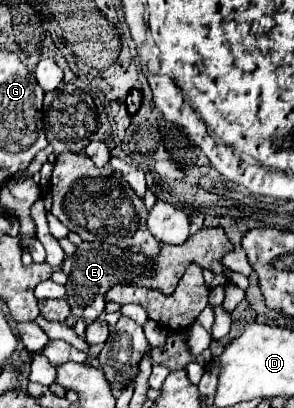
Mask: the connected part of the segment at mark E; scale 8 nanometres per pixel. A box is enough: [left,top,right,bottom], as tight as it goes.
[62,228,232,324]

